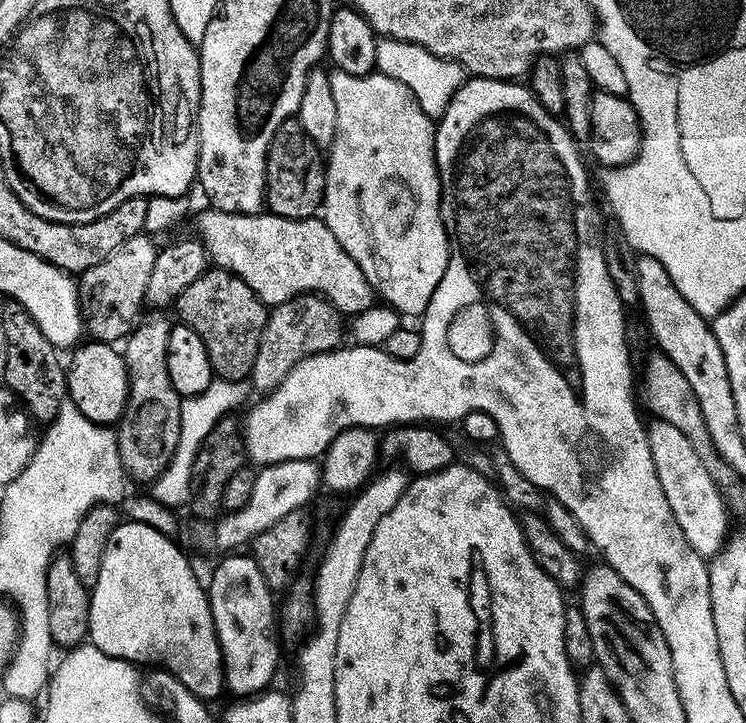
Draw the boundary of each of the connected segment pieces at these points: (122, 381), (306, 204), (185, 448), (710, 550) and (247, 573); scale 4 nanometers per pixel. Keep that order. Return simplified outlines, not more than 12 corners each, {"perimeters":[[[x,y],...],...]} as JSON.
{"perimeters":[[[81,343],[67,361],[66,396],[112,426],[128,371],[113,345]],[[299,119],[266,154],[264,203],[311,220],[324,202],[326,156]],[[214,378],[181,399],[182,430],[150,496],[187,505],[198,446],[250,393],[248,380]],[[647,425],[662,494],[699,556],[724,547],[729,509],[690,441]],[[248,554],[207,581],[233,697],[267,689],[278,608]]]}

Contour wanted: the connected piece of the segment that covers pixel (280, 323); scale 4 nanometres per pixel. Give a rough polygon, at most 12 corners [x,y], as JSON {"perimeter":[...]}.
{"perimeter":[[322,296],[275,305],[250,384],[277,388],[308,356],[341,347],[342,314]]}

